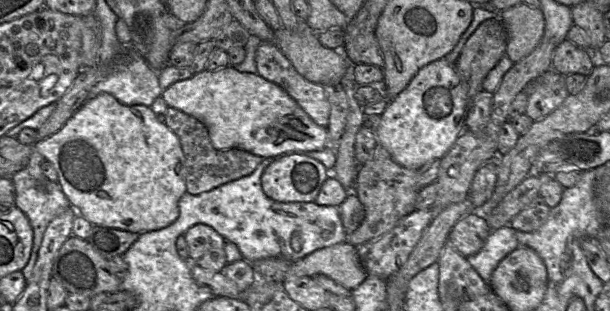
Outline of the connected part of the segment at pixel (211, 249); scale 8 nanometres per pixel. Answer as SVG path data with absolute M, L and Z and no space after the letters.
M196 224L184 234L188 245L189 262L204 270L220 272L227 264L226 240L212 227Z

